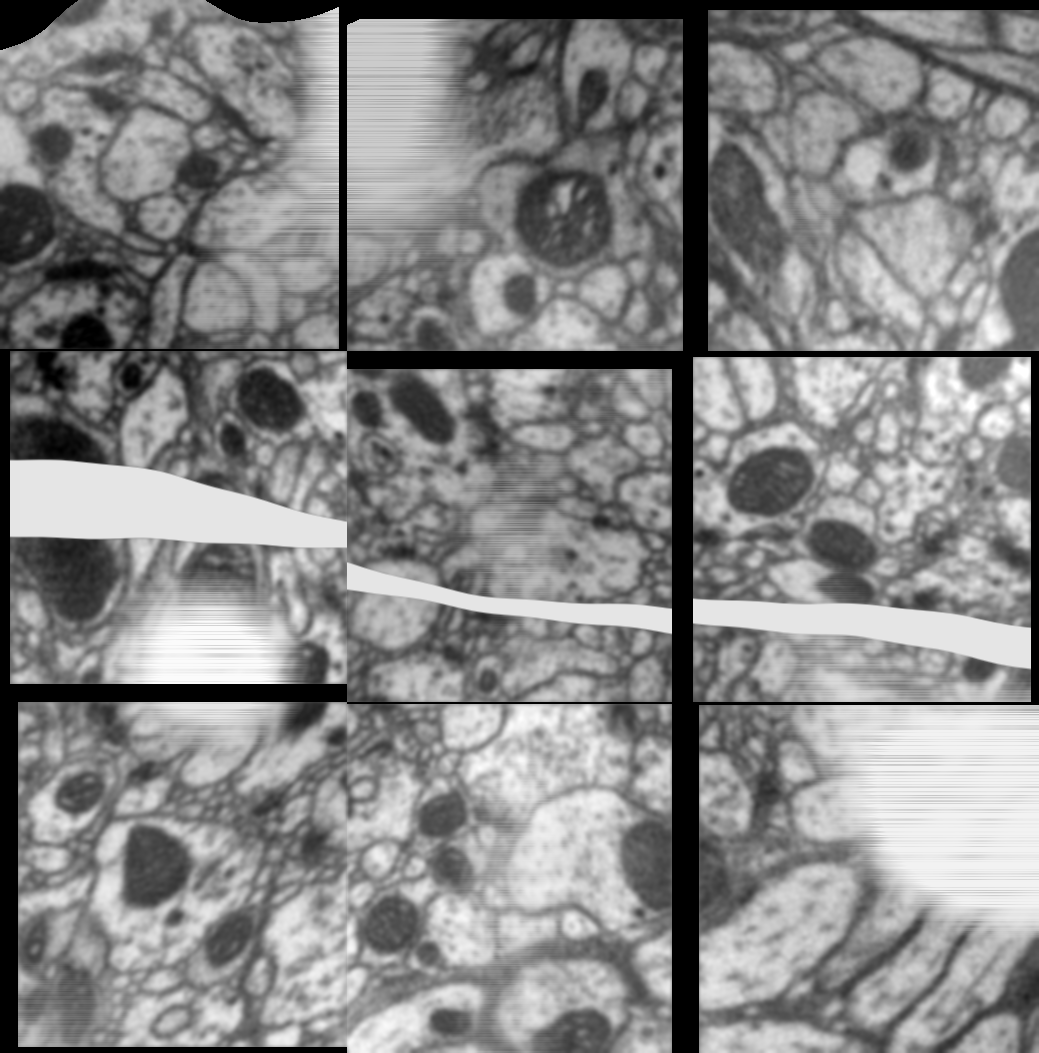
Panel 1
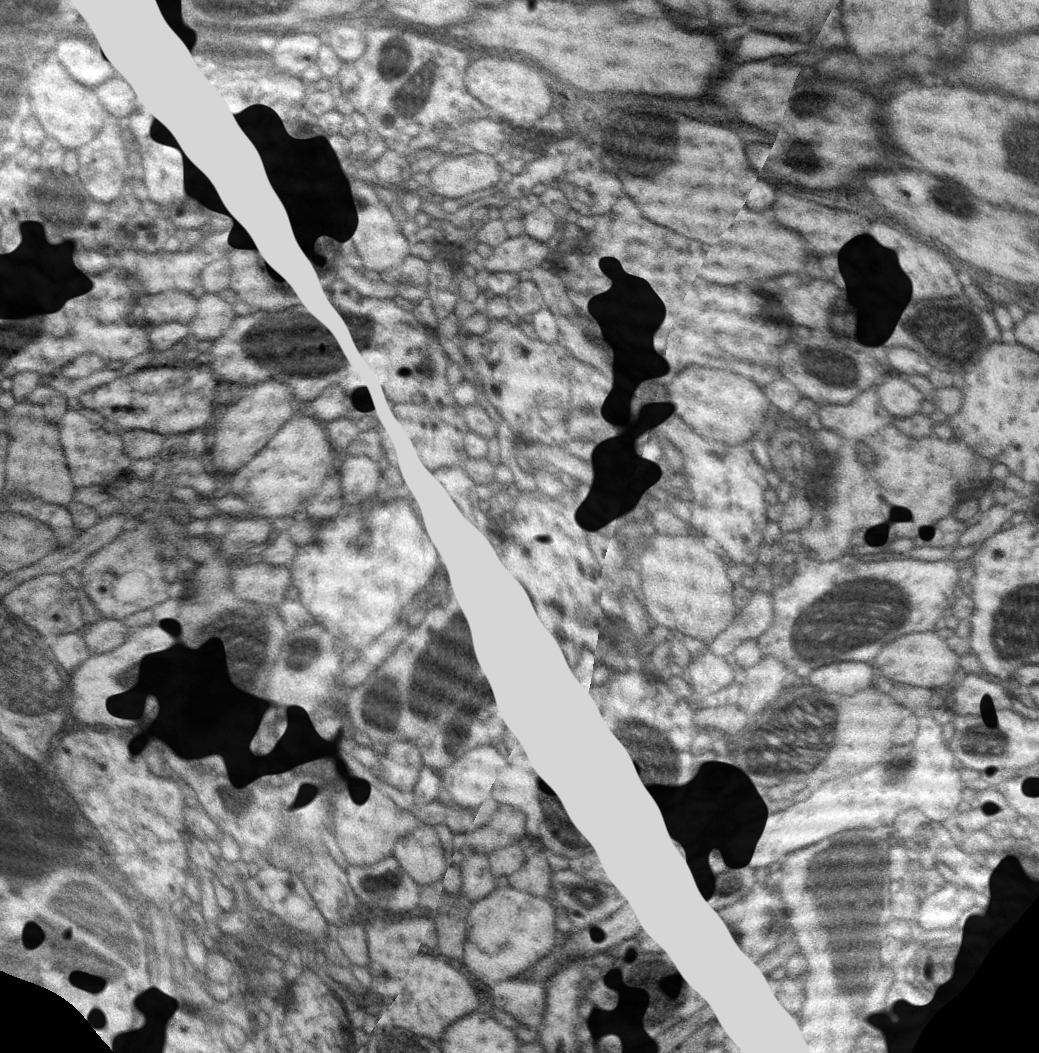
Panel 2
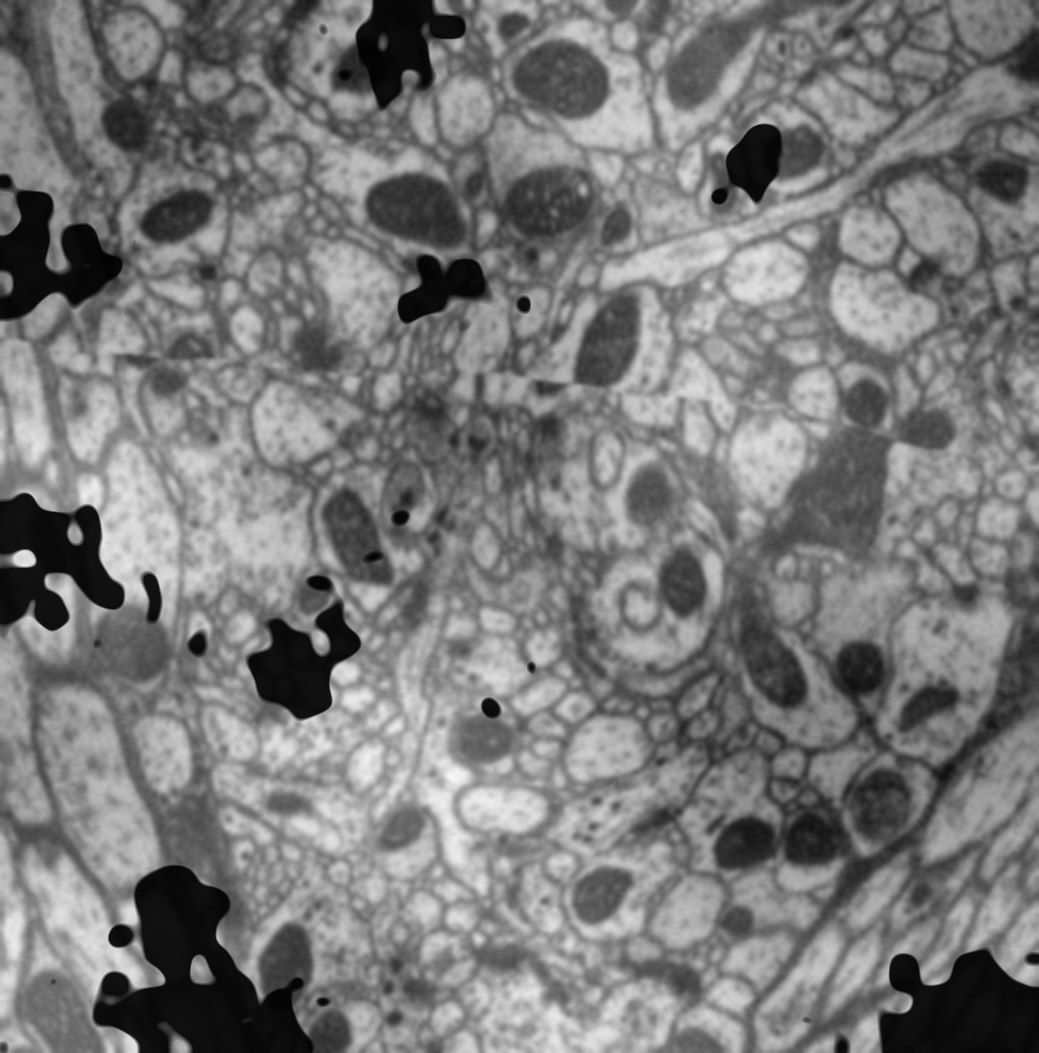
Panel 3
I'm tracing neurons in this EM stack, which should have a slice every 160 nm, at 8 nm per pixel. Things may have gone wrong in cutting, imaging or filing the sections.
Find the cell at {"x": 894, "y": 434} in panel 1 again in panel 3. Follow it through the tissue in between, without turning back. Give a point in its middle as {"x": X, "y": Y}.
{"x": 421, "y": 912}

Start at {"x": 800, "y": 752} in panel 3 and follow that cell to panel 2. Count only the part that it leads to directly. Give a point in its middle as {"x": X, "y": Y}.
{"x": 104, "y": 635}

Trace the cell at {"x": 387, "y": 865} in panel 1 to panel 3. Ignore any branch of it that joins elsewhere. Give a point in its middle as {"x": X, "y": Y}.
{"x": 247, "y": 327}

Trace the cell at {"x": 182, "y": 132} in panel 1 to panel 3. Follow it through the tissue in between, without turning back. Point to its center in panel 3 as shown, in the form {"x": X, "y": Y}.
{"x": 935, "y": 222}

